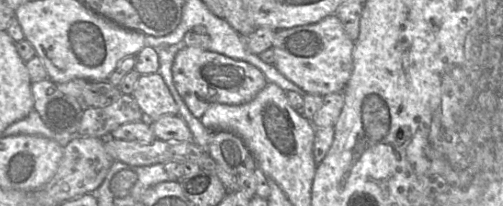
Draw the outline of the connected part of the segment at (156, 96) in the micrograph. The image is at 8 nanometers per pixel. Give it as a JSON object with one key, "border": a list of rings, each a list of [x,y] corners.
{"border":[[[143,74],[139,77],[133,98],[149,120],[163,115],[178,115],[178,106],[160,74]]]}

